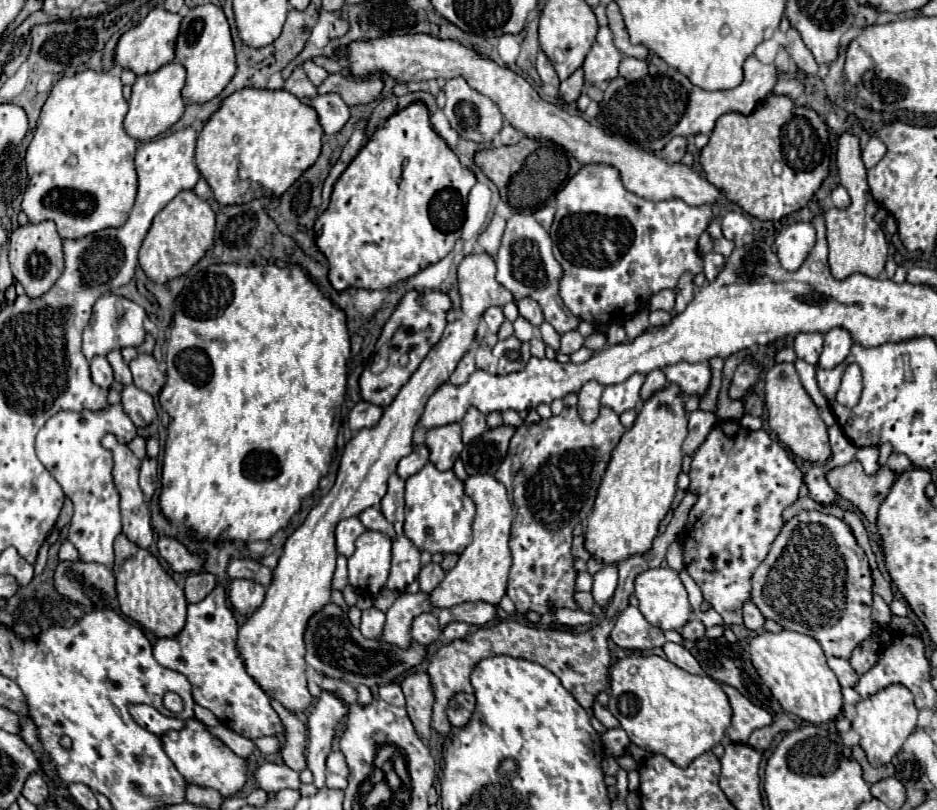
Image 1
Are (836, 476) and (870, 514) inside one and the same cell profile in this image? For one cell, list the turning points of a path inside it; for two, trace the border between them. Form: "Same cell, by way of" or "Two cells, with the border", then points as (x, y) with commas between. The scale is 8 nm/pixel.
Same cell, by way of (855, 496)

